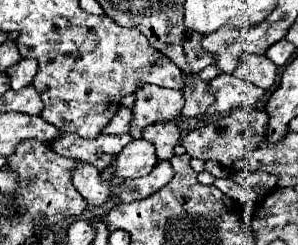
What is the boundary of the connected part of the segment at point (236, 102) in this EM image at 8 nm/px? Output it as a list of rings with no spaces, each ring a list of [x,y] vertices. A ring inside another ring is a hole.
[[[218,75],[216,79],[210,81],[210,89],[216,95],[216,103],[208,107],[208,113],[228,113],[232,109],[240,109],[240,107],[254,107],[260,97],[266,93],[264,89],[258,89],[256,85],[250,85],[242,79],[238,79],[236,75]]]

